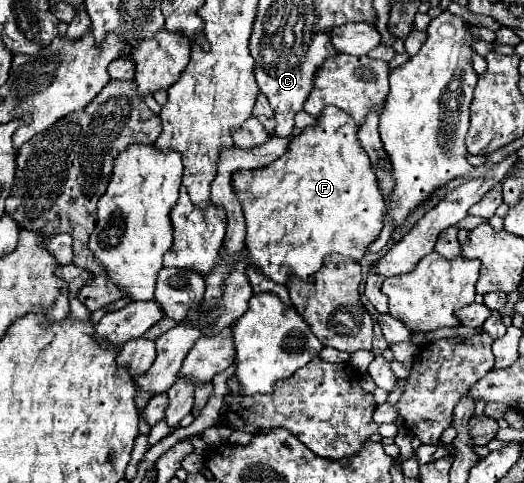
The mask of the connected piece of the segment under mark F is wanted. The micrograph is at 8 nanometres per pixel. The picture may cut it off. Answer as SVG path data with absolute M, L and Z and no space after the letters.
M324 108L322 116L316 118L316 124L294 136L288 150L278 160L258 170L234 172L232 186L246 218L246 248L250 252L250 264L270 280L280 284L286 284L290 276L310 280L310 274L316 274L322 268L324 256L342 254L360 260L366 248L378 238L386 200L378 188L370 158L358 144L356 132L358 126L350 116L346 116L346 112L340 108Z

